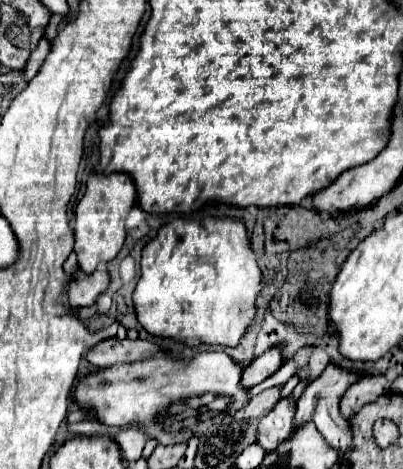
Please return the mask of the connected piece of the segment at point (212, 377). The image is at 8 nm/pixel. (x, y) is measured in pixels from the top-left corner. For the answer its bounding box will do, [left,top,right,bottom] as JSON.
[75,353,249,445]

